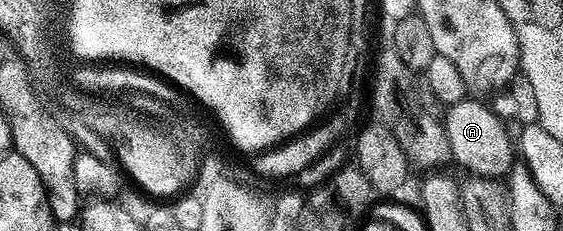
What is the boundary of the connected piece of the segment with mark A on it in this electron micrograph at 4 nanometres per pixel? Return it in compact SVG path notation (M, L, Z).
M465 99L447 106L443 114L444 133L448 136L448 151L451 160L456 160L469 174L477 177L504 179L514 168L514 141L508 138L508 129L500 117L480 99Z

